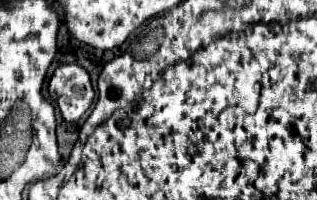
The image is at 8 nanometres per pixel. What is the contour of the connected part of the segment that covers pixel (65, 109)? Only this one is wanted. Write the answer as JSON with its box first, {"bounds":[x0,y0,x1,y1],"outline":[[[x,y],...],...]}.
{"bounds":[48,64,94,122],"outline":[[[78,64],[58,66],[50,78],[48,92],[56,100],[66,122],[76,122],[94,100],[90,76]]]}

